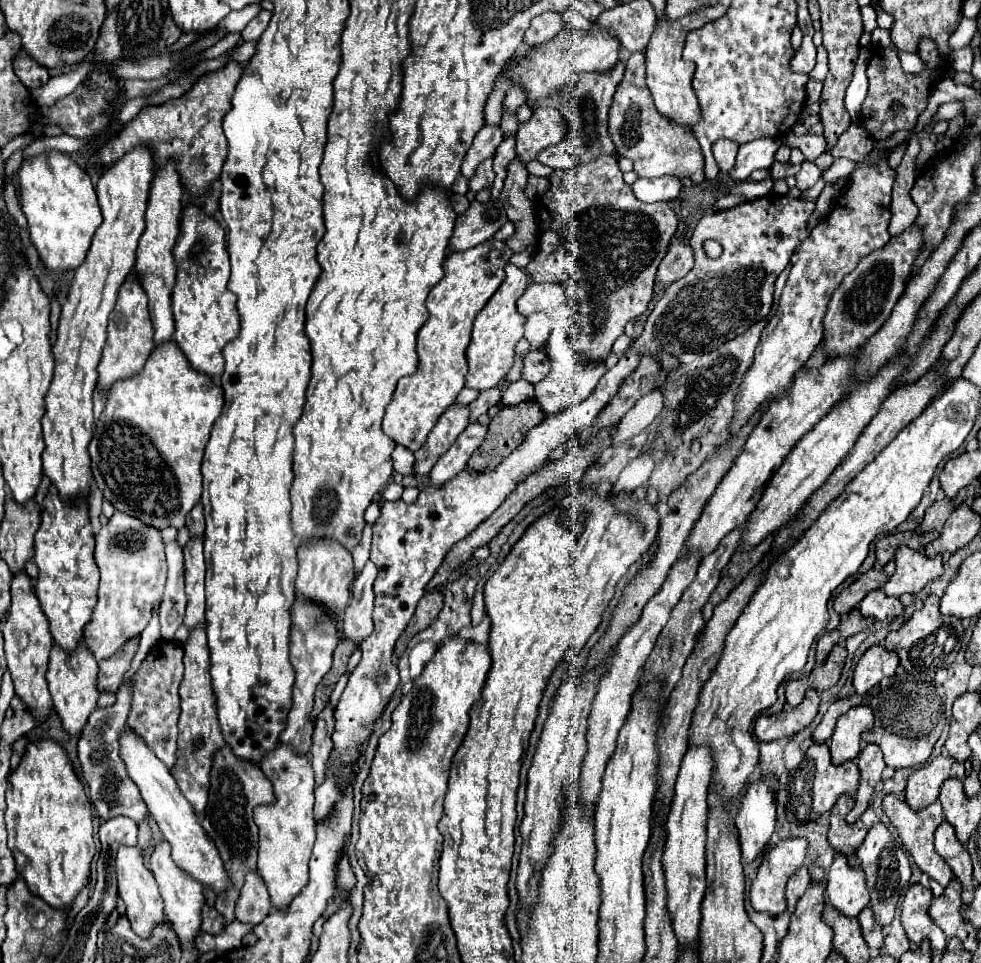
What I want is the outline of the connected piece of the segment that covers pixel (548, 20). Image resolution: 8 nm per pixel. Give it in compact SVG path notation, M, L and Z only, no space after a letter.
M548 11L548 13L542 13L542 15L534 17L532 19L532 25L524 33L526 47L536 47L536 45L548 41L552 35L556 35L560 31L560 27L562 27L560 13Z

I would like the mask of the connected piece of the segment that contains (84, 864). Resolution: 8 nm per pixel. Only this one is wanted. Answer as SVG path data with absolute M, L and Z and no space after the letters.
M52 739L30 743L18 769L10 775L6 803L8 847L14 853L18 877L50 907L72 907L88 883L96 847L92 841L92 805L66 751Z

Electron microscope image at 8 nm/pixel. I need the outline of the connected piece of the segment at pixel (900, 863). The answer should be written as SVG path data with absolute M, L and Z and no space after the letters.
M878 823L874 825L864 843L860 845L860 849L856 851L858 859L860 859L860 865L866 873L866 887L870 891L870 903L868 907L874 911L874 919L878 925L882 927L888 927L888 923L892 923L894 919L894 911L896 911L896 905L898 905L898 899L900 899L900 891L906 889L908 885L908 879L910 879L910 861L908 861L908 855L906 851L902 849L902 845L888 833L888 829Z

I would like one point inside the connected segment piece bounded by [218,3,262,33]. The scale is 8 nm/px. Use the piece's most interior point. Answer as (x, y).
(236, 21)

